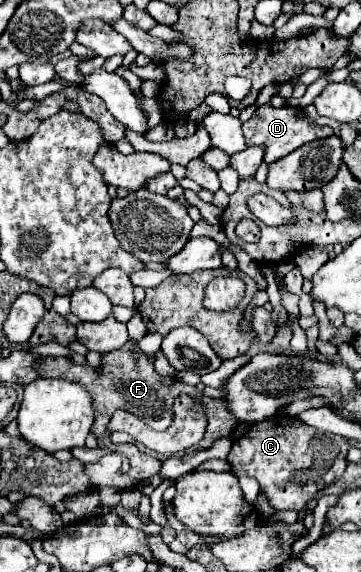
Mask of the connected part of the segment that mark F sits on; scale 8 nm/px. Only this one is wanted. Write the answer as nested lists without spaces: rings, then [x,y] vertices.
[[[130,340],[126,342],[120,350],[114,350],[110,354],[102,356],[102,374],[98,376],[88,364],[78,366],[68,358],[48,358],[42,362],[38,368],[40,376],[44,378],[64,378],[72,382],[80,382],[92,396],[92,408],[94,408],[94,426],[92,434],[94,436],[104,436],[108,432],[108,422],[116,410],[128,410],[142,418],[148,426],[156,430],[168,428],[172,420],[172,402],[180,394],[190,394],[190,396],[202,396],[196,386],[182,384],[170,376],[160,376],[154,366],[146,360],[146,356],[138,350],[136,342]]]

